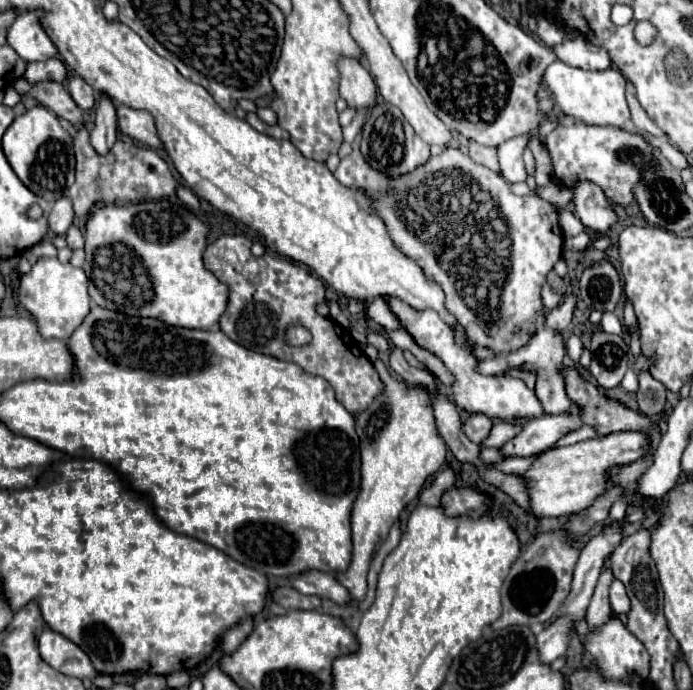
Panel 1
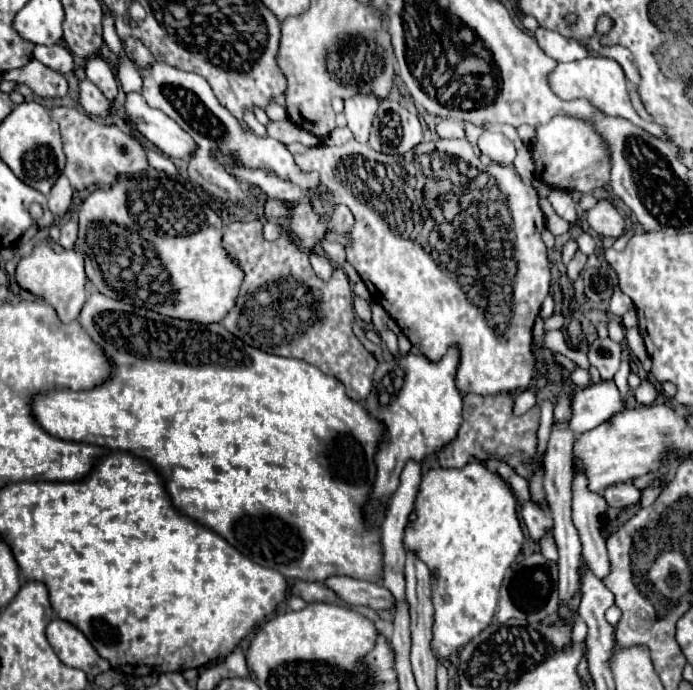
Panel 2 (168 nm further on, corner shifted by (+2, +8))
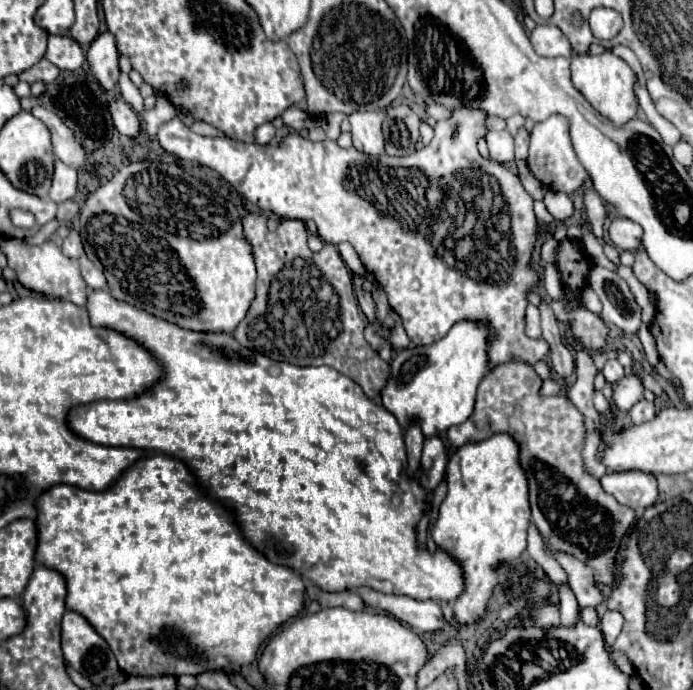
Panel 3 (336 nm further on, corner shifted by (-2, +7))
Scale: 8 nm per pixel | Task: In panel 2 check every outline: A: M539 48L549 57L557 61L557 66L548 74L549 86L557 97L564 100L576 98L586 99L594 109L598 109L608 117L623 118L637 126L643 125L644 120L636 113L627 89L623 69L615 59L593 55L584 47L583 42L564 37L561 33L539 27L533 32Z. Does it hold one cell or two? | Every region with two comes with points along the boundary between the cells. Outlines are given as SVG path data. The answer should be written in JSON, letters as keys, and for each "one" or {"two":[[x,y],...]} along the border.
{"A":{"two":[[592,55],[580,59],[557,62]]}}

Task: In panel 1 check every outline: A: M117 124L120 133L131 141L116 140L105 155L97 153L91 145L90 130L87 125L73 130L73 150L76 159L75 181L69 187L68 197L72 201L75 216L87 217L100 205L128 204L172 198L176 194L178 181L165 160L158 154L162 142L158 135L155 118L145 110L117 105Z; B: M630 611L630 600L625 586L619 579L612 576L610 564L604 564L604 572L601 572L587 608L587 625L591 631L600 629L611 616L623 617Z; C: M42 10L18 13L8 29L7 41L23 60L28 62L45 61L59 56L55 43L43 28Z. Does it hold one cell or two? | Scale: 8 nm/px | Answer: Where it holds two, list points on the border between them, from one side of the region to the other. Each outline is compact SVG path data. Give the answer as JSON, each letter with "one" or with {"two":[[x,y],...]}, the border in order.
{"A":{"two":[[131,141],[146,145],[156,151]]},"B":{"two":[[614,578],[608,584],[608,599],[612,615]]},"C":"one"}

